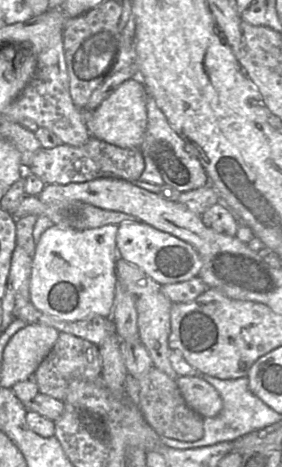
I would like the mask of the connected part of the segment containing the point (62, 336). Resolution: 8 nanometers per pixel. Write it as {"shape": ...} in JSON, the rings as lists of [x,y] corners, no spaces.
{"shape":[[[59,332],[58,340],[36,369],[34,378],[40,393],[64,402],[72,380],[97,381],[100,380],[100,374],[101,359],[98,346],[75,335]]]}

